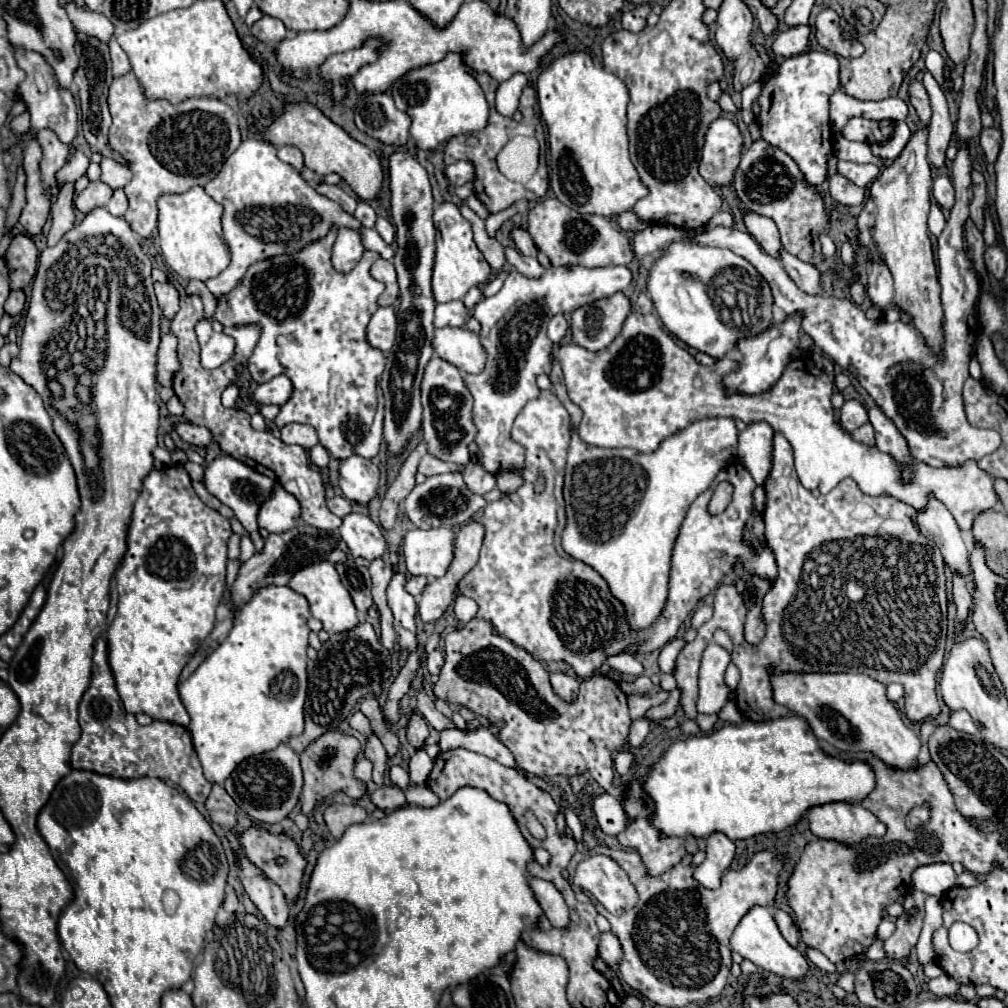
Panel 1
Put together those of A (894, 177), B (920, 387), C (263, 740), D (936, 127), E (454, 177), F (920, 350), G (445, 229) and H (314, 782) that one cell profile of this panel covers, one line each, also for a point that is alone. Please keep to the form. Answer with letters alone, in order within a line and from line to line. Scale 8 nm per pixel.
A
B F
C
D
E
G
H

